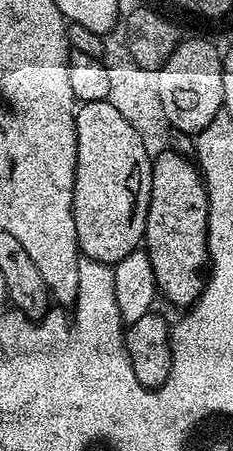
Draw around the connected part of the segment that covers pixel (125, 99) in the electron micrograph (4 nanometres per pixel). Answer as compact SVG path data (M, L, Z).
M126 28L110 29L108 33L103 34L103 42L105 51L101 60L109 71L107 100L113 103L113 107L117 107L117 111L121 111L121 115L125 115L125 119L129 119L129 123L133 123L133 127L145 143L145 151L150 157L155 158L158 153L164 153L168 149L171 131L171 124L165 115L165 106L161 103L161 90L157 88L157 72L141 67L133 59L129 51Z

